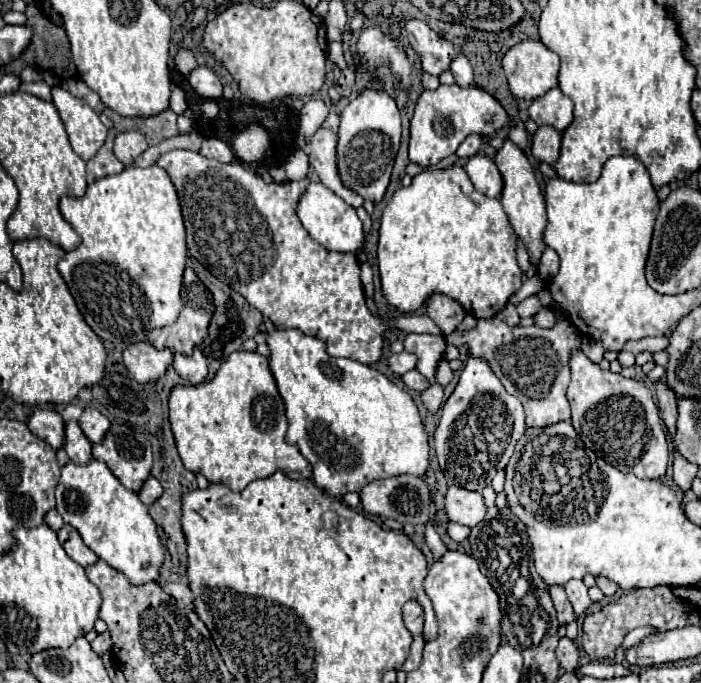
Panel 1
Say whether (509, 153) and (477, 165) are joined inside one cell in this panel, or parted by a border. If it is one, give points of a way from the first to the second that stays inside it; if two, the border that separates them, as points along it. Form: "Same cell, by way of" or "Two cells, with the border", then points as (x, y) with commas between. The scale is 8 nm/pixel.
Two cells, with the border (494, 159), (494, 162), (496, 163), (496, 166), (498, 166), (498, 170), (500, 170), (501, 177), (504, 181), (503, 191), (501, 191), (501, 199)

